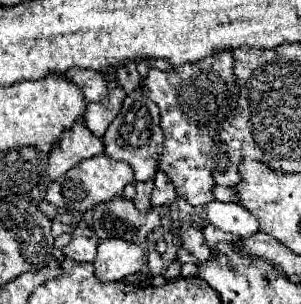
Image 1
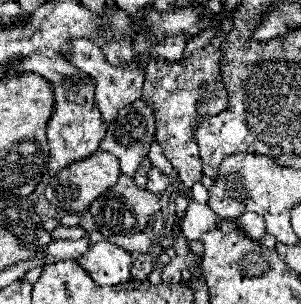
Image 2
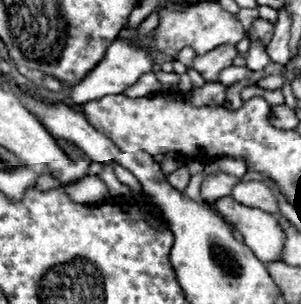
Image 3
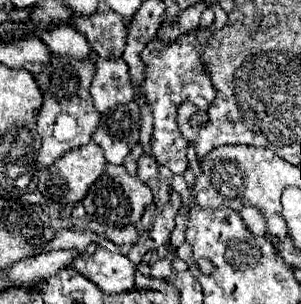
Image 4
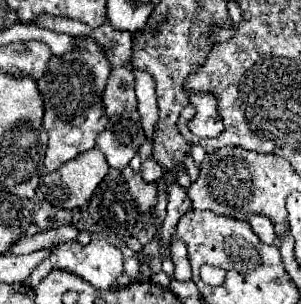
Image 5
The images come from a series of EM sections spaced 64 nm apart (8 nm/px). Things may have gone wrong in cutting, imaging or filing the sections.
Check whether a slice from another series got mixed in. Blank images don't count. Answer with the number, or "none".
3

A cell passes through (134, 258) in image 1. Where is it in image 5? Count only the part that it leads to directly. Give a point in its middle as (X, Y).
(101, 263)

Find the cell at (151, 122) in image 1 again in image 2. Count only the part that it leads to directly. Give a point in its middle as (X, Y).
(129, 138)

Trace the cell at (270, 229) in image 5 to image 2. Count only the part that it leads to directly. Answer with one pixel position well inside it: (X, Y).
(252, 224)

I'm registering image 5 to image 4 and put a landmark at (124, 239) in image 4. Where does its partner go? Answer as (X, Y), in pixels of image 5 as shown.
(131, 246)

